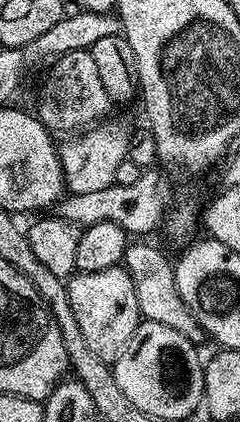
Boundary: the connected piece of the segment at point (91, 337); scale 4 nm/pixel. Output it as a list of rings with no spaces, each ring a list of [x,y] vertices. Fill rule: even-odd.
[[[122,265],[109,266],[101,271],[76,272],[66,279],[67,295],[69,304],[73,304],[73,316],[77,316],[77,324],[81,328],[81,333],[85,335],[85,340],[97,356],[108,364],[114,363],[122,350],[129,344],[133,332],[138,328],[141,315],[139,312],[139,289],[136,288],[130,271]]]

